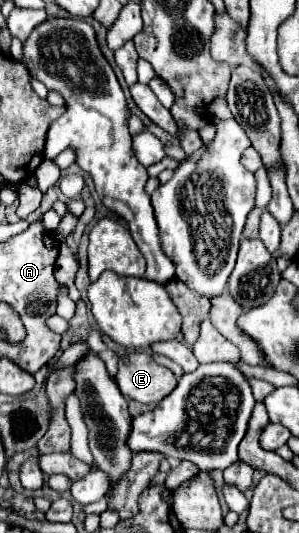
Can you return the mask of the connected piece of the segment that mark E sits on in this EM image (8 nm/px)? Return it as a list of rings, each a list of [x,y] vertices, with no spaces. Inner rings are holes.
[[[132,352],[118,360],[116,384],[120,392],[142,404],[158,404],[176,388],[174,374],[156,364],[146,352]]]

